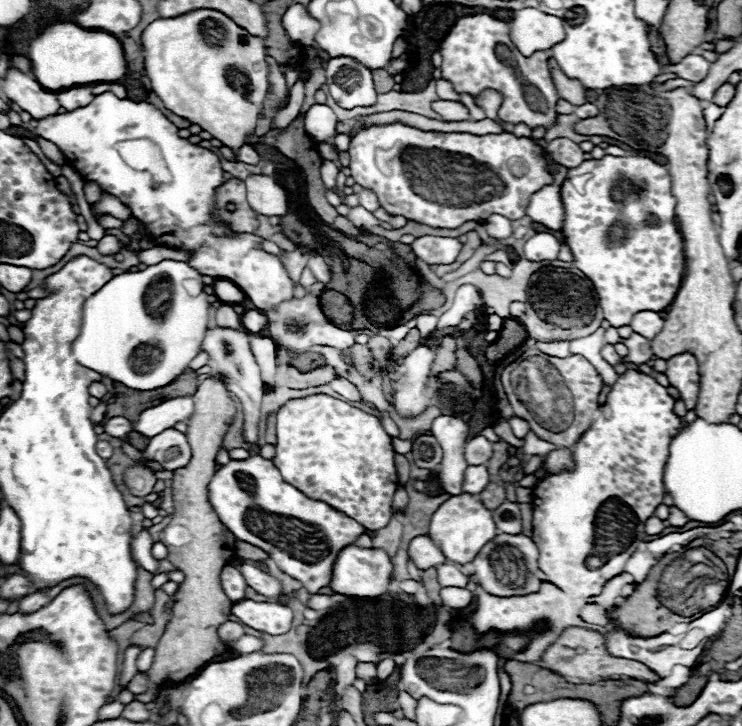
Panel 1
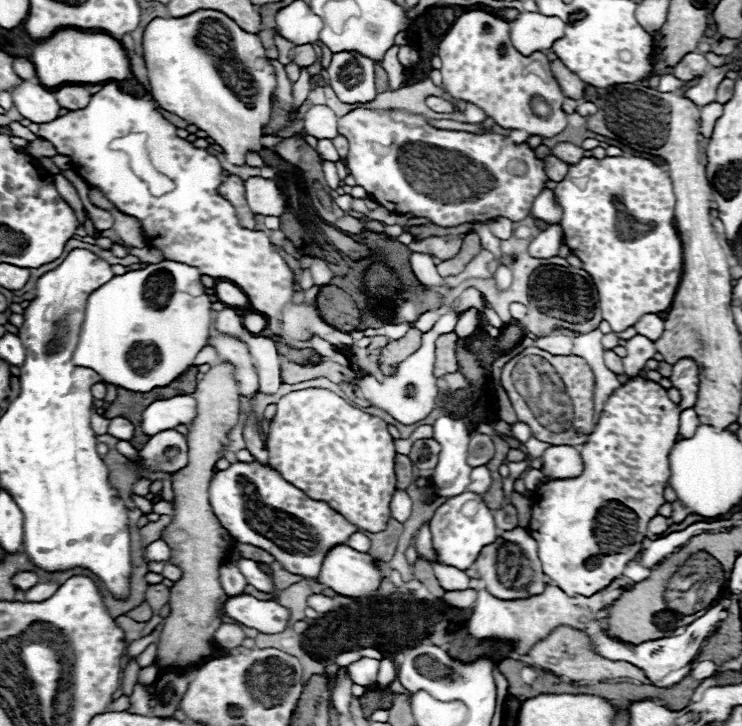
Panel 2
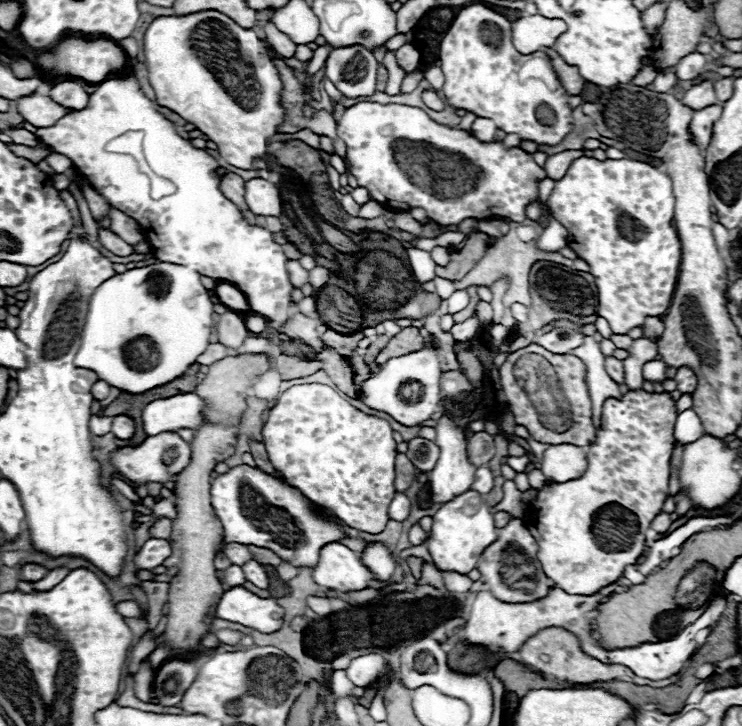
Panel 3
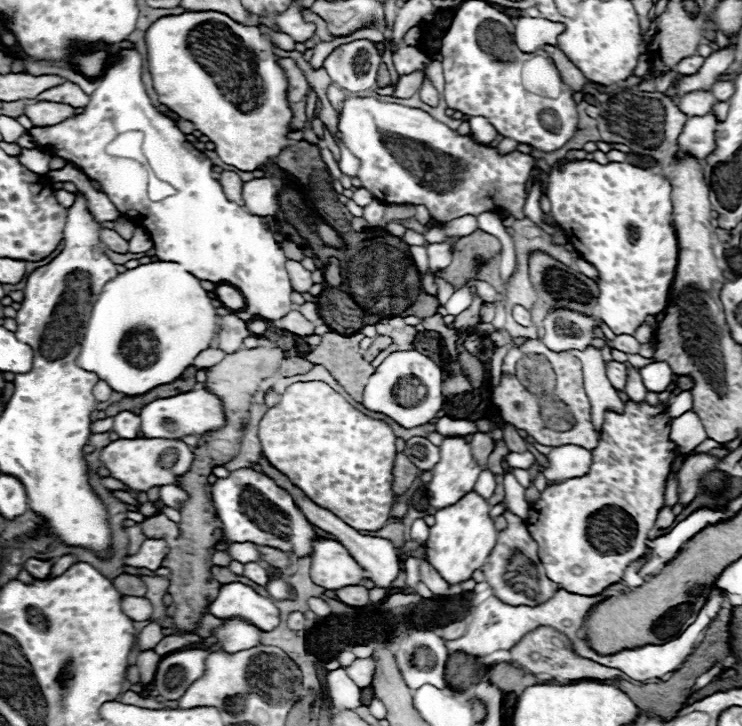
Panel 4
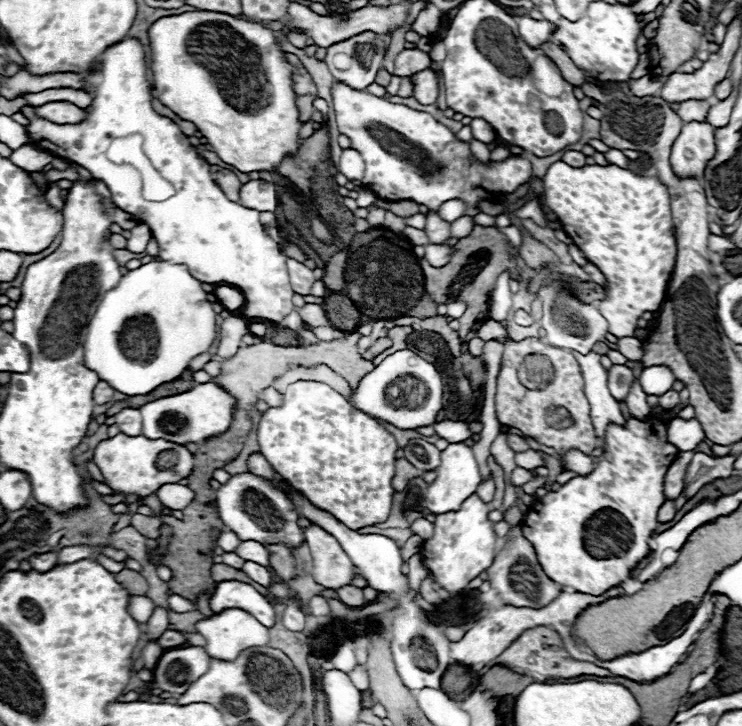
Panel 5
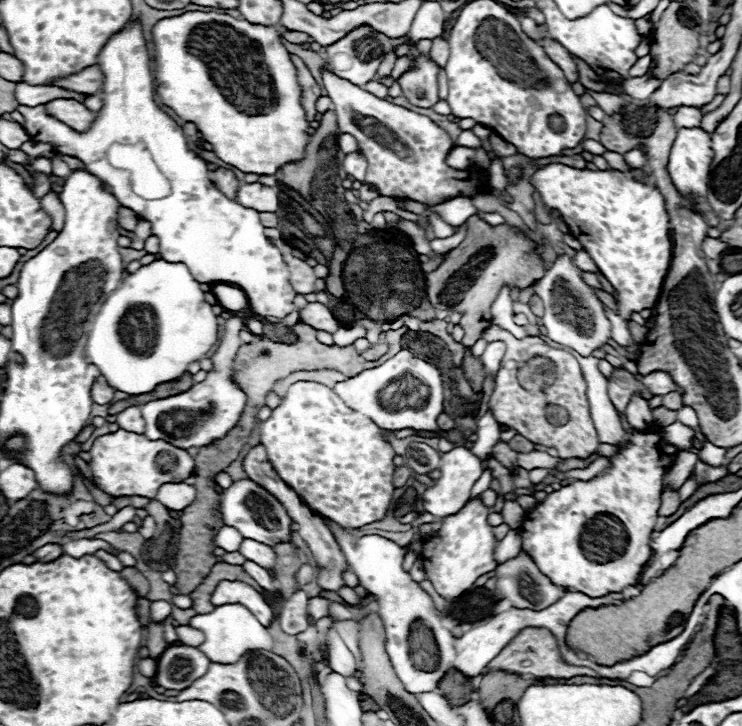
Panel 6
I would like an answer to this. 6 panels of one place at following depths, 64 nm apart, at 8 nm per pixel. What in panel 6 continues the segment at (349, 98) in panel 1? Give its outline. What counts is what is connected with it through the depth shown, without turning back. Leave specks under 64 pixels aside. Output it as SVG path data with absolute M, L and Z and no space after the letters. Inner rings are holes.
M360 26L360 28L352 30L348 36L344 36L342 40L338 40L336 44L330 44L330 46L326 48L324 56L326 56L326 60L328 60L328 68L330 68L336 76L340 76L340 78L344 78L344 80L348 80L348 82L352 82L352 84L356 84L356 86L364 86L364 84L368 84L370 80L374 80L376 70L378 70L380 62L384 60L384 54L386 54L392 46L399 46L408 39L408 35L396 39L388 38L388 36L372 30L370 26Z

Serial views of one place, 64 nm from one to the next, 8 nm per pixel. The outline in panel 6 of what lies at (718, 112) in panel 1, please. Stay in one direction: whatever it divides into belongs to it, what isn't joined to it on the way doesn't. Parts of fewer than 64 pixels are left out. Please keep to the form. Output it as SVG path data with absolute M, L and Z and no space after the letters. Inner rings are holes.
M696 126L696 128L680 128L678 136L676 136L674 144L672 144L672 150L670 150L668 172L670 172L670 178L672 178L674 186L682 194L696 194L700 198L700 210L702 210L706 222L710 226L718 226L720 218L706 212L706 208L704 208L706 206L704 198L706 198L706 192L708 192L708 174L710 174L710 164L712 164L712 158L714 158L714 150L710 146L712 146L712 138L700 126Z

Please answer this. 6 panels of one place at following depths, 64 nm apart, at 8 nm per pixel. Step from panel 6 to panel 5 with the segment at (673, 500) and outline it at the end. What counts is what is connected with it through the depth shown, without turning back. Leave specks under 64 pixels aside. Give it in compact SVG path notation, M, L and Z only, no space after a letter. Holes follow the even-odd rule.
M666 500L662 504L662 508L658 510L658 522L670 522L676 514L676 508L674 508L674 502L672 500Z

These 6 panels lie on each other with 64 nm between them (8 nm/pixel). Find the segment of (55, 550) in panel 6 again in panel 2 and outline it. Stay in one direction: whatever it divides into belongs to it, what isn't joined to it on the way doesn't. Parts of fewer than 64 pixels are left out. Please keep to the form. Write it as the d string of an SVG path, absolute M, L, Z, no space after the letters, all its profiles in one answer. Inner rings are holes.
M18 572L18 574L12 578L12 586L14 586L14 588L20 588L20 590L28 590L28 588L32 588L36 582L38 582L38 574L34 574L34 572Z

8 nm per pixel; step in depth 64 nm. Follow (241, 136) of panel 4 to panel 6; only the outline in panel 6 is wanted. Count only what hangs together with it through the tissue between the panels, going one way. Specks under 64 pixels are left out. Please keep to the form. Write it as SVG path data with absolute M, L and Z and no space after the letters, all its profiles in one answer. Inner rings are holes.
M186 12L158 20L152 28L152 42L158 100L172 108L182 120L194 122L222 162L246 174L274 176L278 168L304 156L310 136L306 134L308 120L300 104L302 90L298 86L296 68L276 28L250 24L248 20L222 12Z

